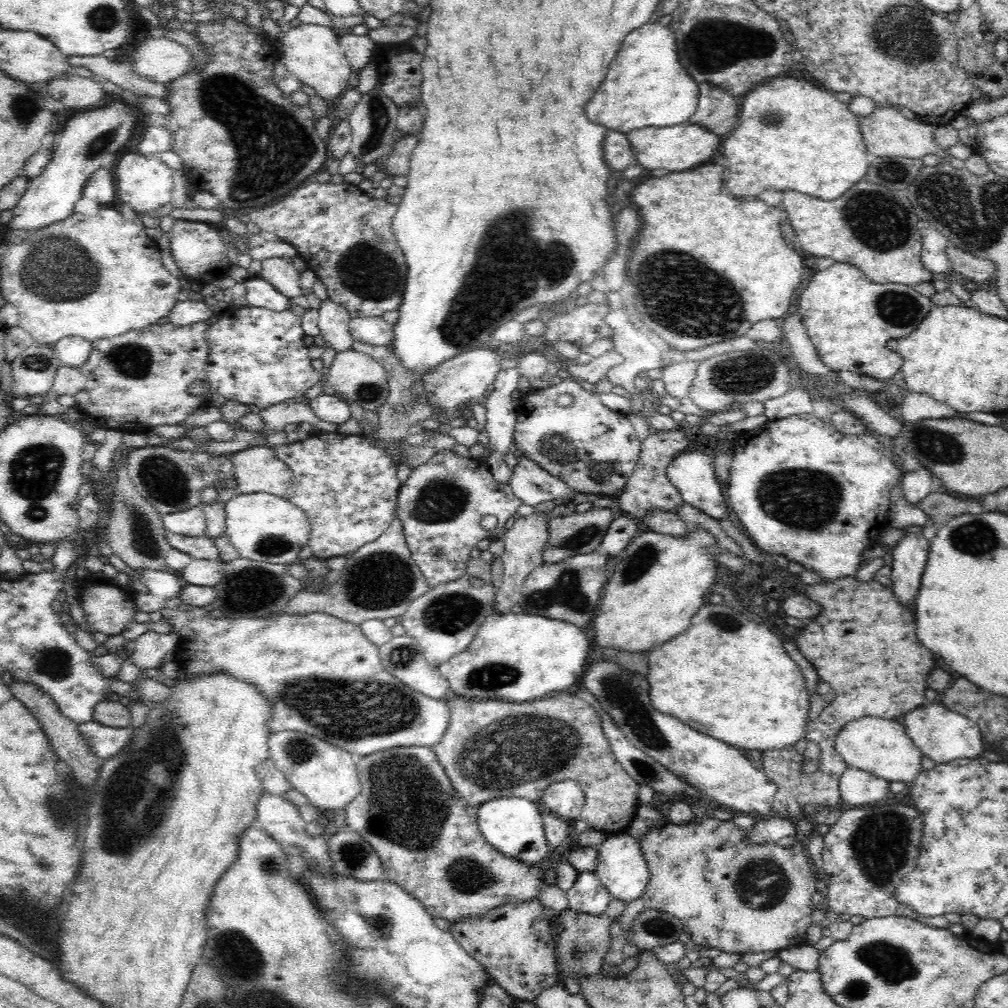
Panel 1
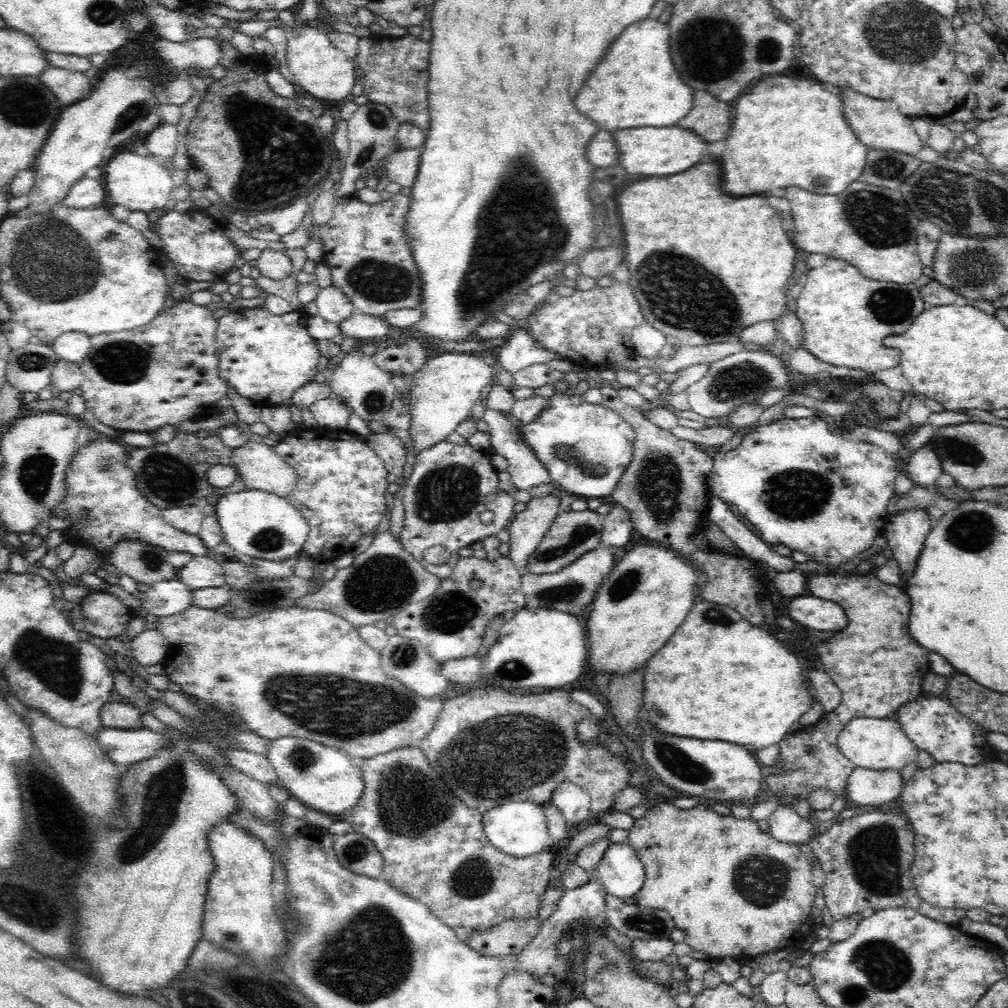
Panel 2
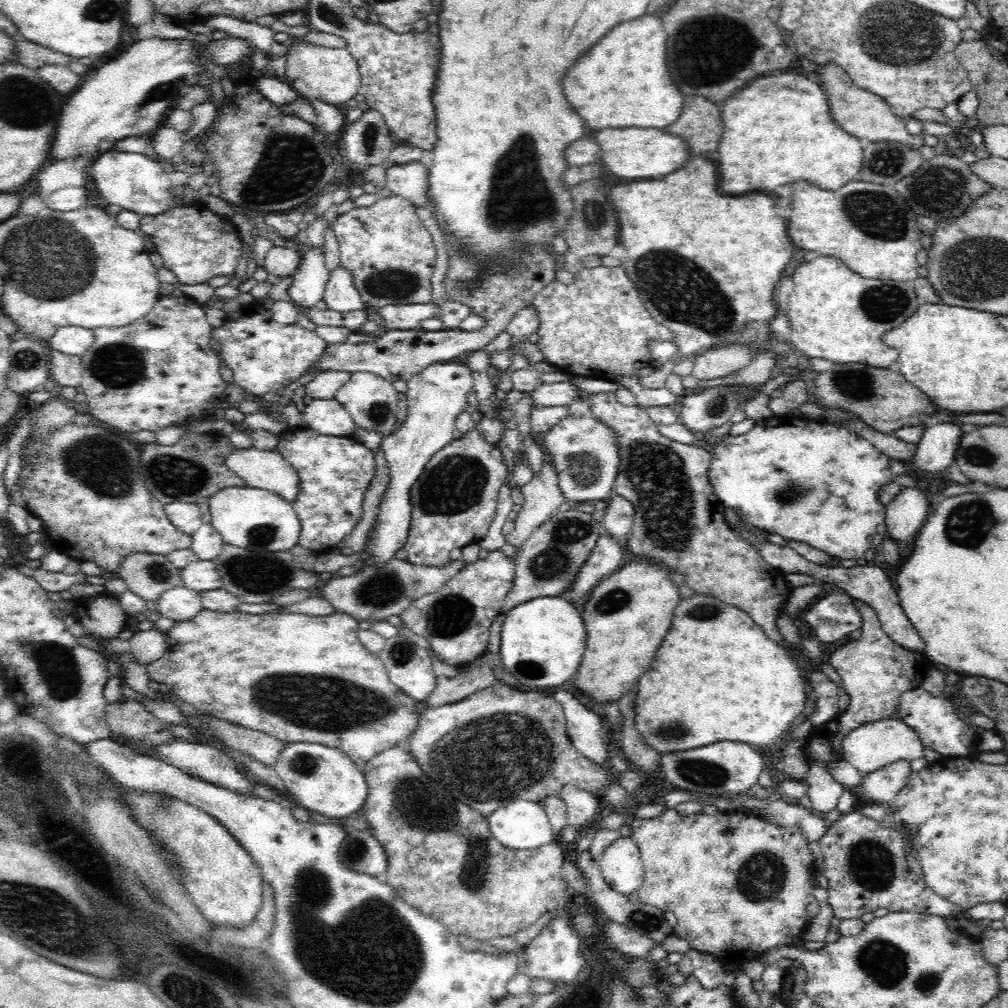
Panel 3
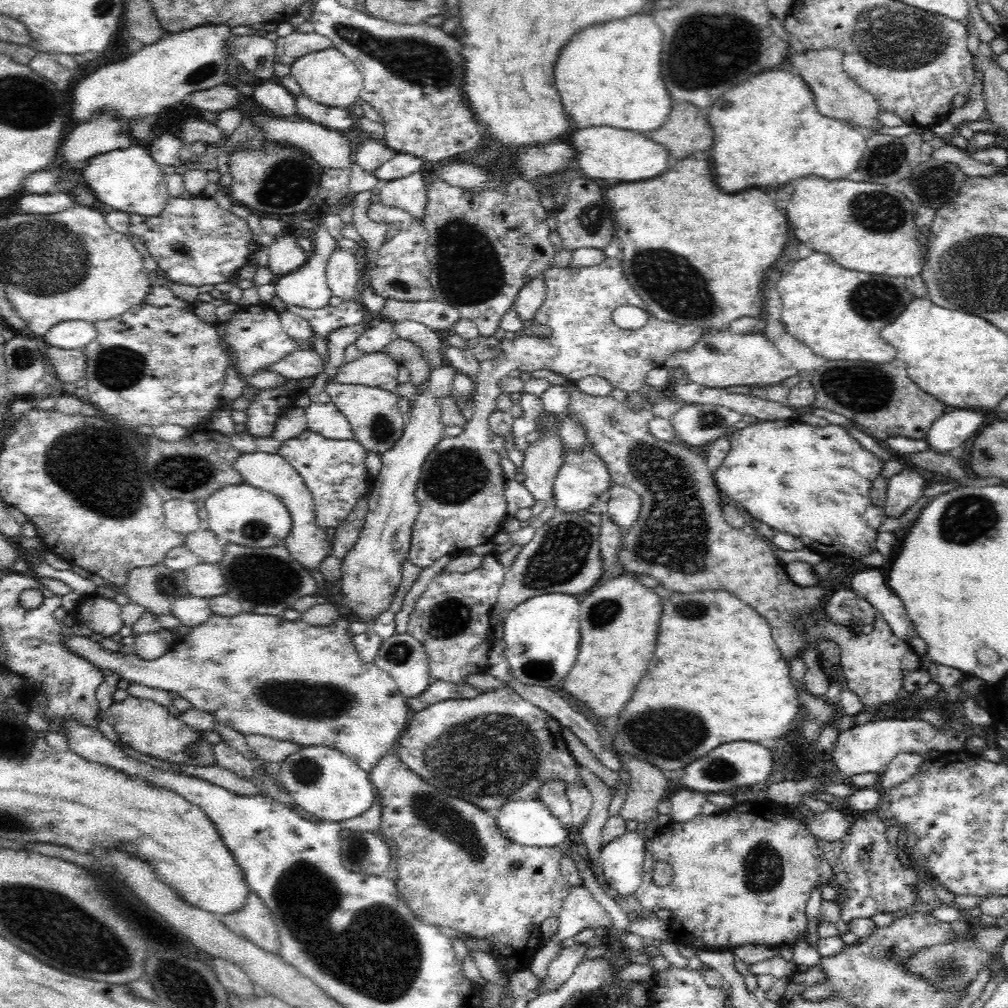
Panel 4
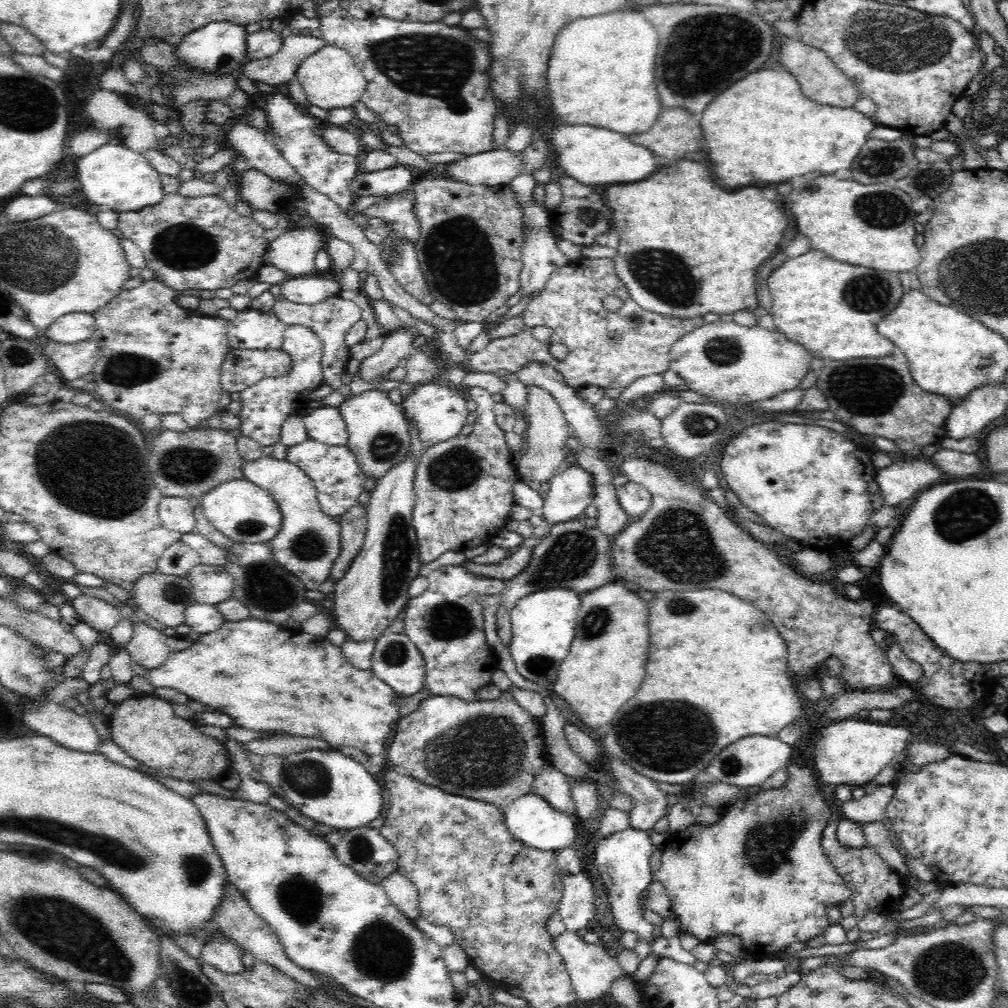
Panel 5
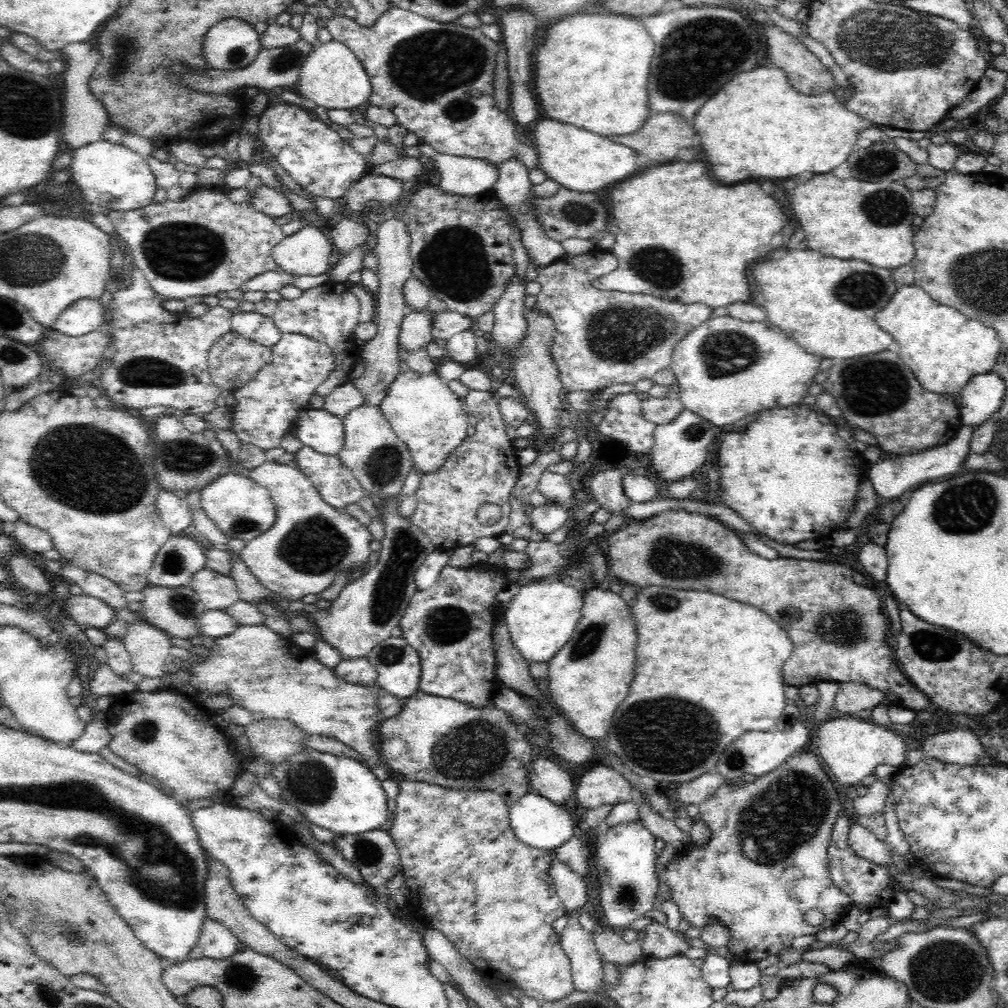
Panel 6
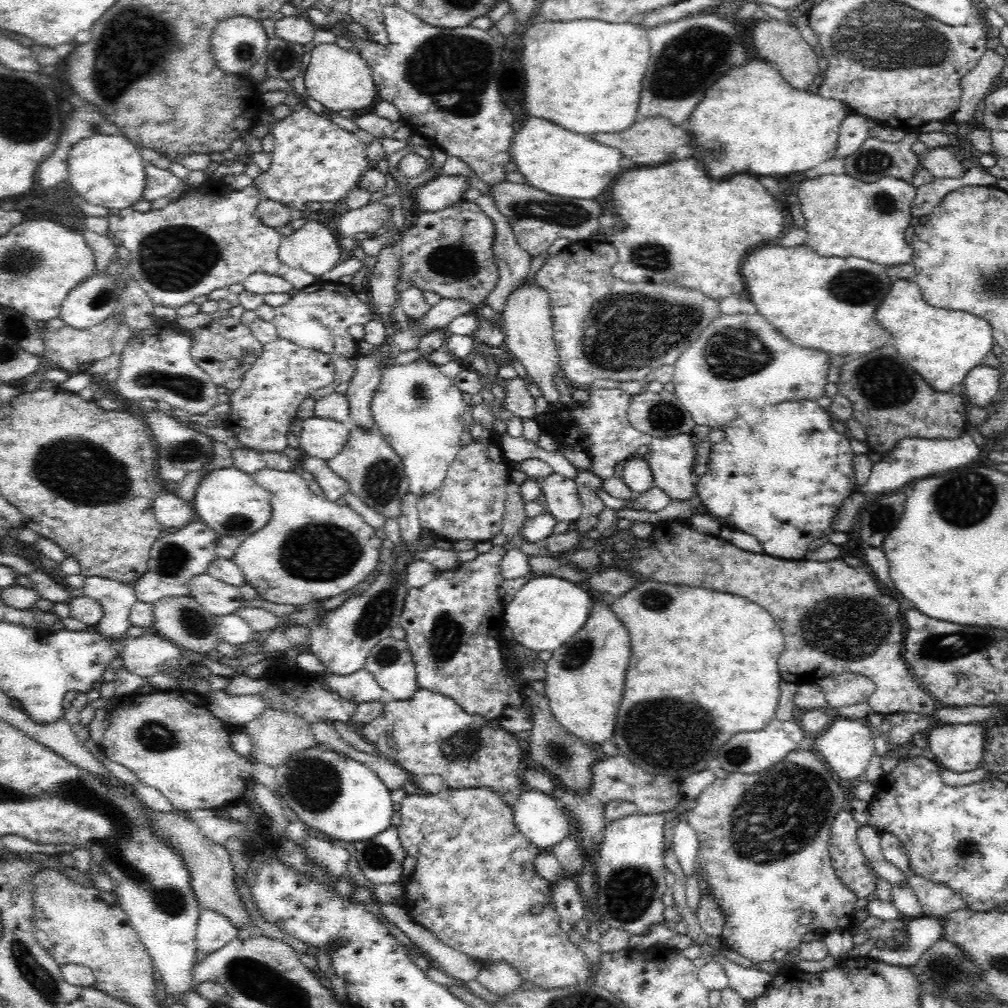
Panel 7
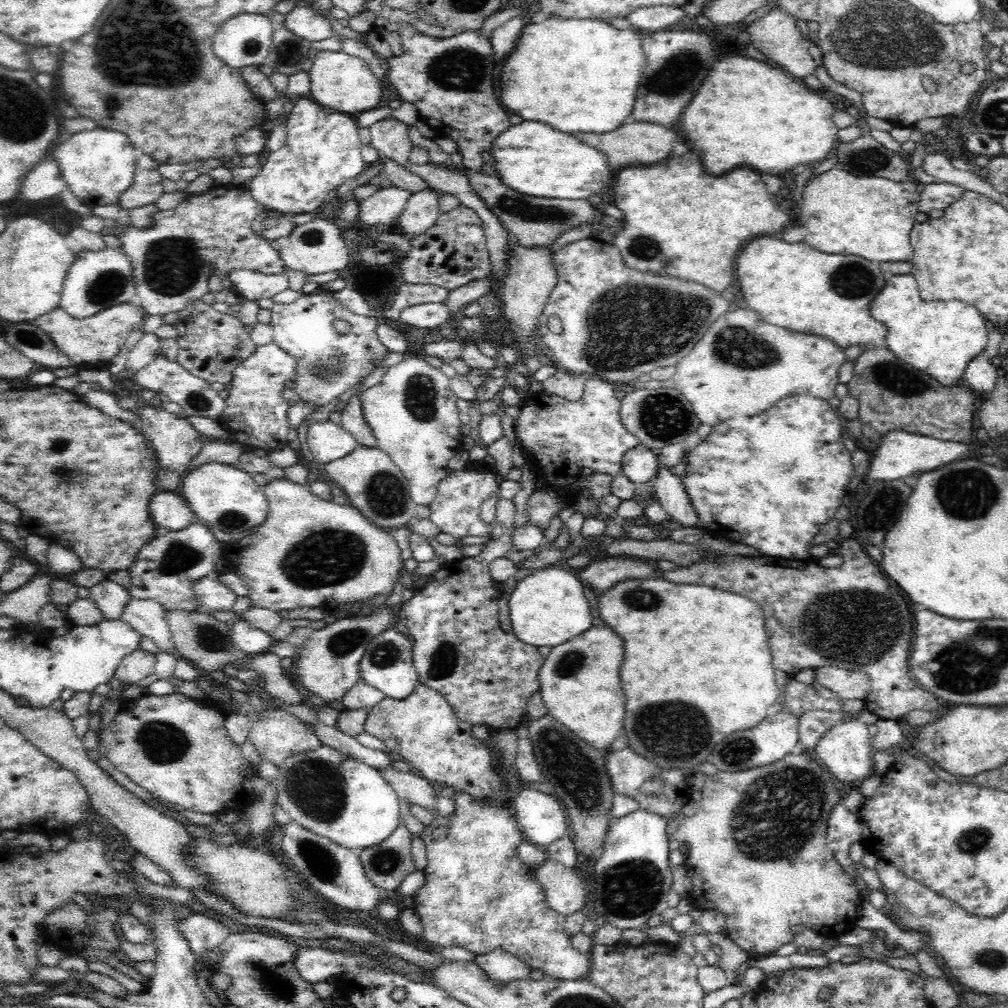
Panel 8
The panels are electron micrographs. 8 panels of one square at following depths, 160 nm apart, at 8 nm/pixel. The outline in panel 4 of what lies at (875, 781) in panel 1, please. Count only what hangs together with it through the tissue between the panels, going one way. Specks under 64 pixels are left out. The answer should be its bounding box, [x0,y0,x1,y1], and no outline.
[879,753,931,788]

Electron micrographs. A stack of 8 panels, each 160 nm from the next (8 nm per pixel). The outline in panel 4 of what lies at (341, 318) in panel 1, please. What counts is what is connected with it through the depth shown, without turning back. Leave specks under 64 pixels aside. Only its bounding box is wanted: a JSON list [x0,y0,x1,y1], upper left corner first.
[327,248,358,301]

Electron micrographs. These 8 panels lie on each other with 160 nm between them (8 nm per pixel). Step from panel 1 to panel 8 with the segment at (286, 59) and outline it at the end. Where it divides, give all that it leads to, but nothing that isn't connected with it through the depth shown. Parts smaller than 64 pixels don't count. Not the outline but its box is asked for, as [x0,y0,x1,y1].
[309,51,382,112]

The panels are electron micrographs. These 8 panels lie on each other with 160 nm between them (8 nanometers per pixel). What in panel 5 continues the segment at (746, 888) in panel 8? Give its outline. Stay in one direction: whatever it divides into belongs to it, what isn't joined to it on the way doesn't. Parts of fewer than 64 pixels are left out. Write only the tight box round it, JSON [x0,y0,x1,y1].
[653,766,852,959]

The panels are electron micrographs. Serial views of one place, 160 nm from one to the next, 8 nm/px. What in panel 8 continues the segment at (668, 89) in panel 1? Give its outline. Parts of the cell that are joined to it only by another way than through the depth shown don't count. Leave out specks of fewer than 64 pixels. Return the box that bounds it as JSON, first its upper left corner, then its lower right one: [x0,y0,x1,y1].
[501,16,647,133]

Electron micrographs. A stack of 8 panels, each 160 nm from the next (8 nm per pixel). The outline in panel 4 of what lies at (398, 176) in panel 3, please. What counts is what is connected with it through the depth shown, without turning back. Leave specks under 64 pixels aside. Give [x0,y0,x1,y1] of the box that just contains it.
[379,171,429,219]

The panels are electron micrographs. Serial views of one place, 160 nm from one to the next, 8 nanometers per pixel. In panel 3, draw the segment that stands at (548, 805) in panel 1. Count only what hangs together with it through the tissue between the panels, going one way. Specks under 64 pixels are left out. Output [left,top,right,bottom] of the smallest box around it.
[557,785,598,831]

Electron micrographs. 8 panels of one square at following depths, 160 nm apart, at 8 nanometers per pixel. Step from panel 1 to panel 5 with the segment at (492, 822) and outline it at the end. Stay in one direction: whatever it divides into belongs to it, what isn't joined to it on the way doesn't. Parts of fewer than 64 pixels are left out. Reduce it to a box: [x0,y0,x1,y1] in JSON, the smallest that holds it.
[503,794,576,852]

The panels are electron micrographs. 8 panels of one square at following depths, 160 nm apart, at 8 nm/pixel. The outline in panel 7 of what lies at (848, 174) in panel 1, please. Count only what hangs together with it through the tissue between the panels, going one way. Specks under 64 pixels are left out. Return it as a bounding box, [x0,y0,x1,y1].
[689,60,849,178]

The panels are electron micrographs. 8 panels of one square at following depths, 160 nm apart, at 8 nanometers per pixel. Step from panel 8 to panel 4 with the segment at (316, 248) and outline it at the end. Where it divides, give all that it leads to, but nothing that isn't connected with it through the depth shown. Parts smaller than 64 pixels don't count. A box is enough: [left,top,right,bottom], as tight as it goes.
[268,236,308,277]

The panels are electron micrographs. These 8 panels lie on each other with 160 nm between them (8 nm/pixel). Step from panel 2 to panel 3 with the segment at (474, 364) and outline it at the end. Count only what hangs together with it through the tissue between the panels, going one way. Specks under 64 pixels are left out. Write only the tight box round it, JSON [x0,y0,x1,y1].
[366,362,474,565]

